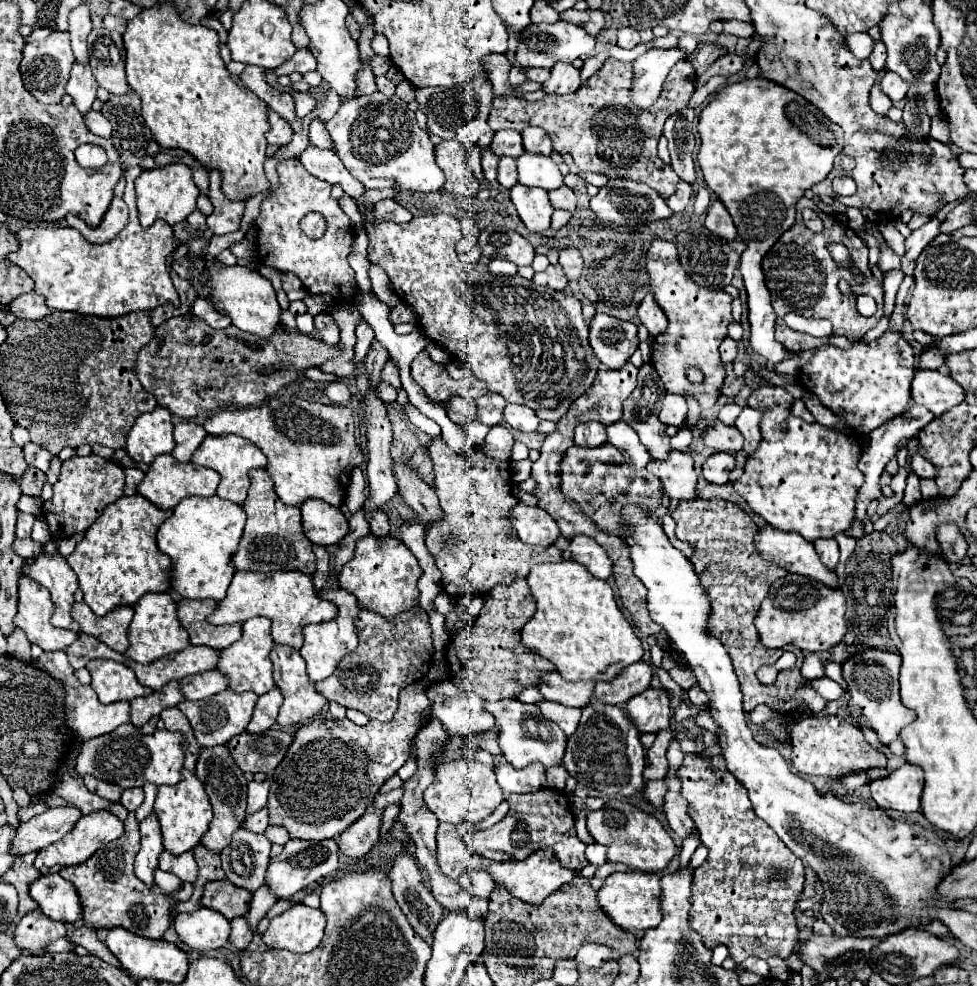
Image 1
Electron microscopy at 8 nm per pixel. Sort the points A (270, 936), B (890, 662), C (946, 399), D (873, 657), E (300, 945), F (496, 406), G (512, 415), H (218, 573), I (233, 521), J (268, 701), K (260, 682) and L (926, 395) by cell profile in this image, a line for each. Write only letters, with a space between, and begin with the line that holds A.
A E
B D
C L
F
G
H I
J
K

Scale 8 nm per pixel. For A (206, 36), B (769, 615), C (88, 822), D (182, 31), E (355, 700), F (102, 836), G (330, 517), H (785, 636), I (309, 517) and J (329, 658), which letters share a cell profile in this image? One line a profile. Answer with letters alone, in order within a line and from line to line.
A D
B H
C F
E
G I
J

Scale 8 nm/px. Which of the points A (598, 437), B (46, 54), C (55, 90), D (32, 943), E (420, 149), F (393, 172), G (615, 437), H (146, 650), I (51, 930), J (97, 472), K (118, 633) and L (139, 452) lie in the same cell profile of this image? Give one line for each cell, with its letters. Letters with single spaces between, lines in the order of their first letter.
A
B C
D I
E F
G
H
J
K
L

